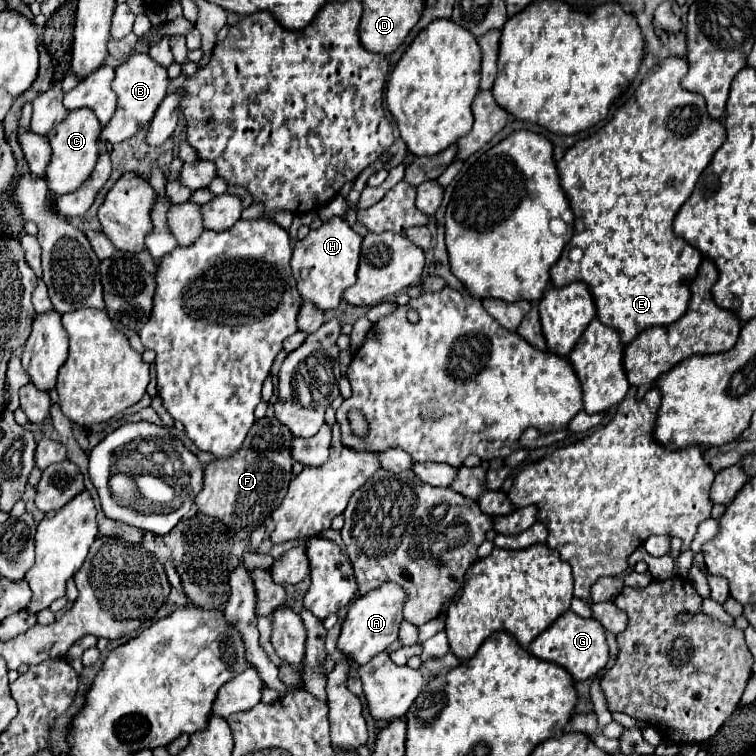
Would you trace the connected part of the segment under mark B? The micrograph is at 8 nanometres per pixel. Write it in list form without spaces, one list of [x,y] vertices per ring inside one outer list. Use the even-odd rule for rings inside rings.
[[[133,53],[127,61],[117,65],[115,79],[111,85],[117,95],[117,109],[115,109],[111,121],[101,129],[99,141],[121,143],[121,141],[133,137],[139,129],[145,129],[151,123],[159,103],[165,99],[167,85],[169,85],[167,69],[161,67],[159,63],[155,63],[147,53]]]

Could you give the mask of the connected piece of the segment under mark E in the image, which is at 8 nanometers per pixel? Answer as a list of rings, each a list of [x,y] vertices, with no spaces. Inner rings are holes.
[[[683,57],[661,59],[627,105],[617,109],[613,119],[597,133],[567,149],[565,157],[557,163],[561,187],[575,215],[575,233],[569,247],[579,247],[583,259],[575,263],[569,259],[569,251],[563,251],[549,271],[551,283],[555,287],[565,287],[573,281],[589,285],[599,321],[613,327],[621,335],[623,345],[629,345],[631,339],[647,327],[669,325],[685,315],[689,283],[693,275],[697,275],[697,267],[703,259],[695,247],[675,237],[671,225],[679,207],[691,197],[699,175],[725,143],[725,127],[721,121],[709,117],[701,95],[689,93],[679,85],[687,69],[689,65]]]

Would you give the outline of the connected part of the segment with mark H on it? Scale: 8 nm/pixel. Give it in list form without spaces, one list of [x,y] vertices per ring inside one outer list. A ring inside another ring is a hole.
[[[333,217],[319,229],[311,231],[305,239],[297,241],[291,255],[291,269],[301,299],[311,301],[321,311],[333,311],[341,303],[343,291],[357,279],[355,273],[359,267],[361,241],[363,237],[359,237],[341,217]]]

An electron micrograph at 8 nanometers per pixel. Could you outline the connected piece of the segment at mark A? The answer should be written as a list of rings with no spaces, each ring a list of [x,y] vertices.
[[[385,583],[385,585],[377,587],[377,591],[371,591],[369,595],[359,597],[349,607],[347,617],[341,625],[337,649],[357,665],[365,665],[377,653],[383,653],[387,649],[387,645],[391,645],[397,639],[399,623],[403,621],[403,615],[401,615],[403,601],[405,601],[405,591],[401,591],[401,587],[397,587],[397,583]]]

